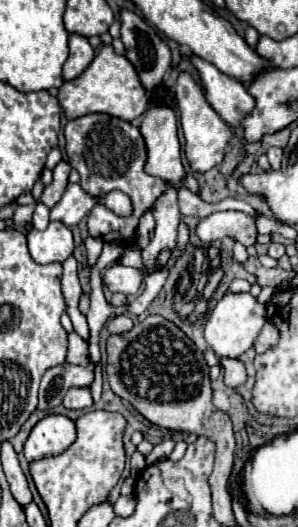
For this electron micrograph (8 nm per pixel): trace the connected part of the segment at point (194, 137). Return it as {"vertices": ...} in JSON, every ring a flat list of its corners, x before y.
{"vertices":[[189,71,179,73,175,97,177,97,177,107,179,107,181,129,183,129,183,135,185,135,185,155,187,155,187,161,189,161,191,169,203,173,203,171,209,171,209,169,217,167,223,161,225,149,233,139,231,127,219,117,219,113,215,113,215,109,209,105,207,97,203,93,203,87,191,77]]}

